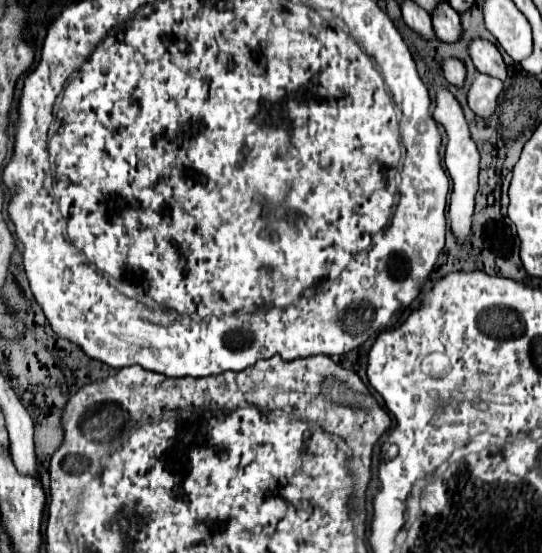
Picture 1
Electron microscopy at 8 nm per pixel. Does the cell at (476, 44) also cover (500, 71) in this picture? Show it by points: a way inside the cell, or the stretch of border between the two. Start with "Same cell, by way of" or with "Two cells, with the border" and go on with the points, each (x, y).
Same cell, by way of (483, 57)

